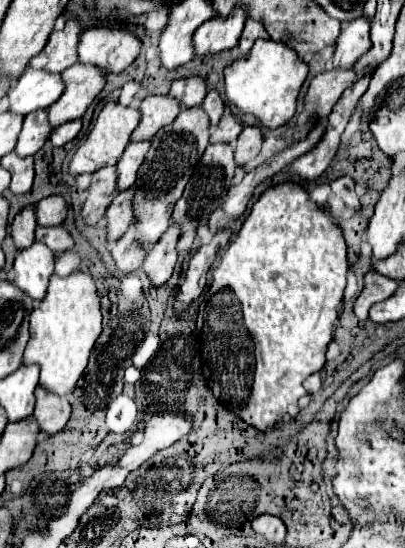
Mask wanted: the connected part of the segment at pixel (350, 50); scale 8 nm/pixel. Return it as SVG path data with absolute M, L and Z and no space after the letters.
M358 17L344 25L332 57L334 69L352 69L356 59L370 49L370 19Z

